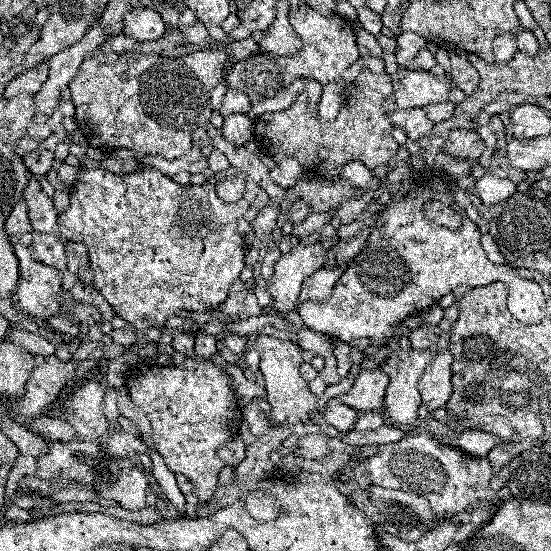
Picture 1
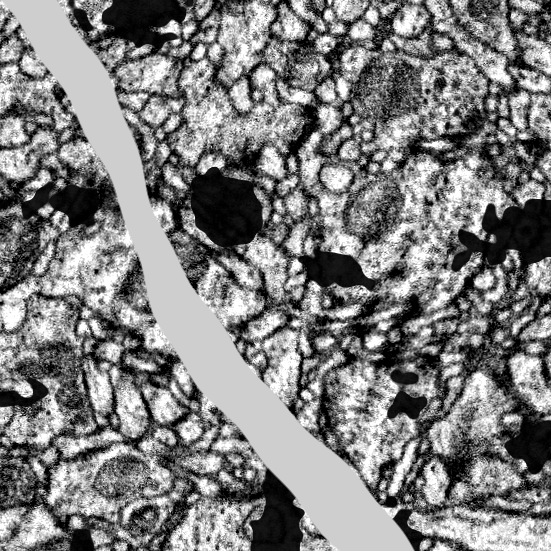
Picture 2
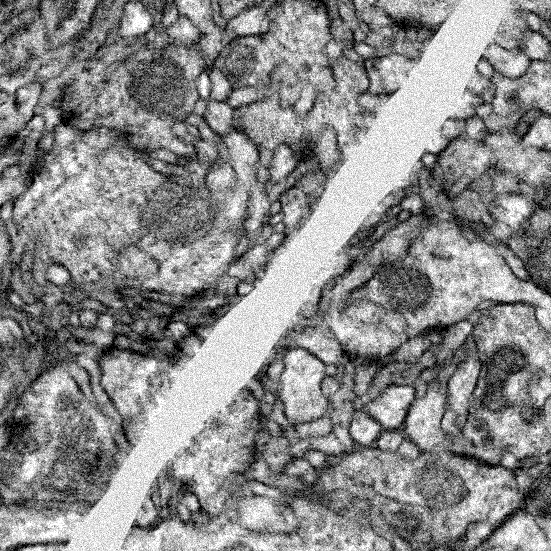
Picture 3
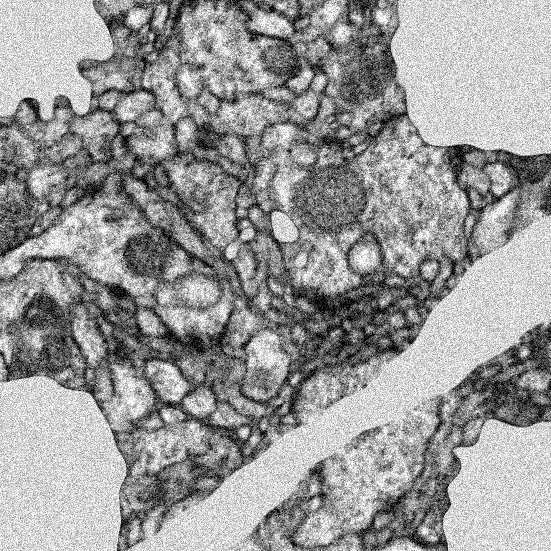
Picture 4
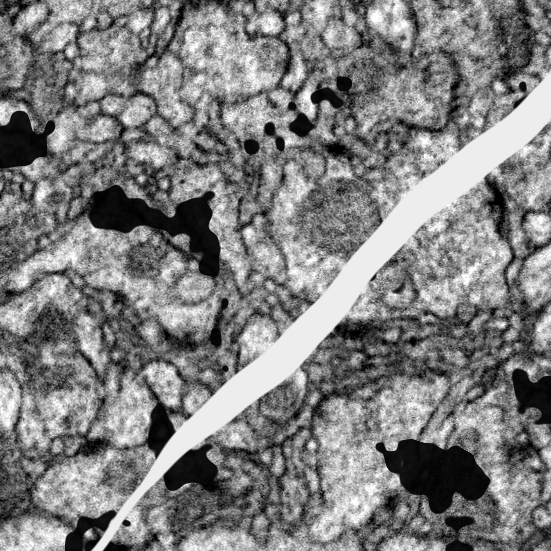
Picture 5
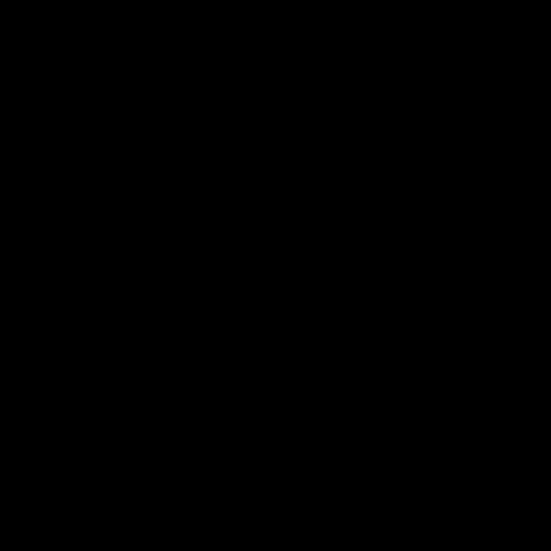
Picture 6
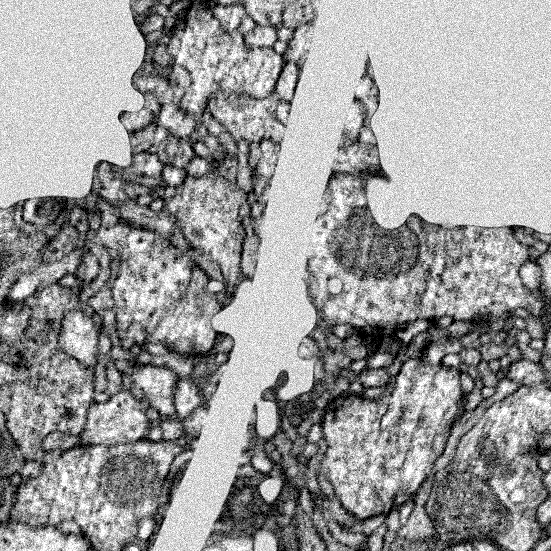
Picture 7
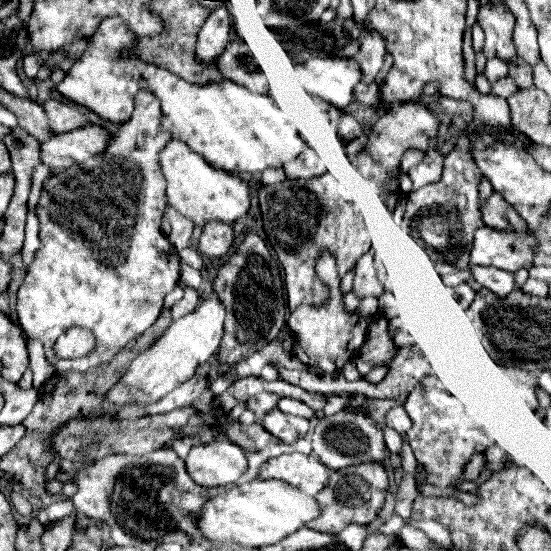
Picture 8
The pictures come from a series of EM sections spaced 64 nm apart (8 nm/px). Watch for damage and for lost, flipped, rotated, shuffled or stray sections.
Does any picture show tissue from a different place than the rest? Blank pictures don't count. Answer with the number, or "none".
8

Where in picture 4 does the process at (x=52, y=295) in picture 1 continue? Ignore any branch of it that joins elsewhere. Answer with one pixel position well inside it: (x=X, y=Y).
(x=495, y=225)

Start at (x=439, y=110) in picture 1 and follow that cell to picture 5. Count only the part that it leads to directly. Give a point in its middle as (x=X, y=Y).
(x=112, y=105)

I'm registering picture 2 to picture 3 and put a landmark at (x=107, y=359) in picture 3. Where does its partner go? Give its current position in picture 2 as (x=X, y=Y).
(x=428, y=368)

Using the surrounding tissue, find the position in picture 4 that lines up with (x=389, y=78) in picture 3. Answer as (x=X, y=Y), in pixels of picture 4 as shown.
(x=123, y=77)

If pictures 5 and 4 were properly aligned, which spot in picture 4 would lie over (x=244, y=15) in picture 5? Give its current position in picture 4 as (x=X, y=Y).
(x=247, y=15)

